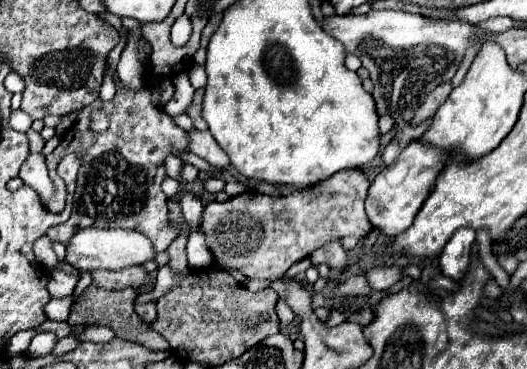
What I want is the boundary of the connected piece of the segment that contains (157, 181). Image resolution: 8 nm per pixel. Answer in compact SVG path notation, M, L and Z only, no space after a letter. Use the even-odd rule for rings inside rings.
M107 64L105 76L115 80L115 98L111 102L103 102L97 98L87 108L81 108L77 114L77 122L61 136L61 144L47 156L49 178L54 185L54 194L46 207L52 213L59 213L65 207L66 185L57 174L59 160L69 152L83 152L83 166L77 178L75 190L75 208L71 218L59 226L47 230L47 236L53 242L61 242L63 246L71 240L75 232L81 228L135 228L149 236L155 250L165 250L180 234L176 224L167 220L167 198L161 192L161 184L167 178L165 158L181 156L189 152L189 134L179 128L171 116L165 114L163 108L155 106L151 100L151 86L145 82L143 88L131 90L119 78L115 78L115 68ZM103 108L111 114L111 128L103 134L89 132L89 114L91 110Z

